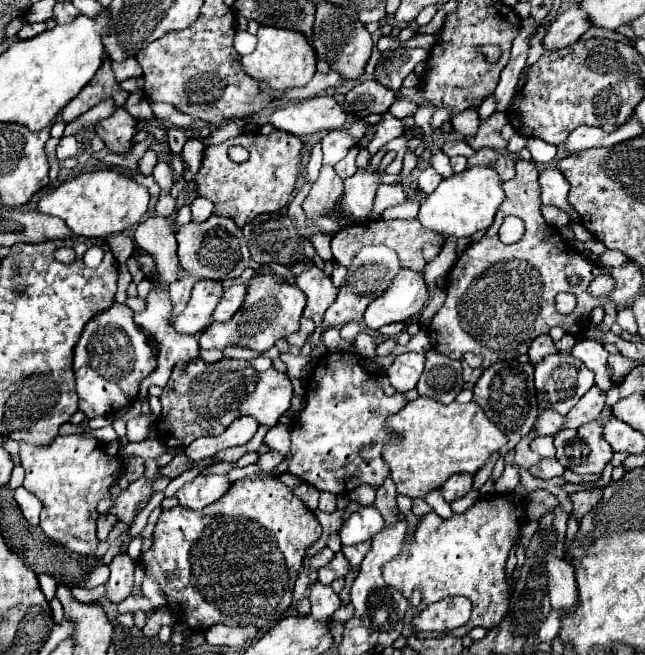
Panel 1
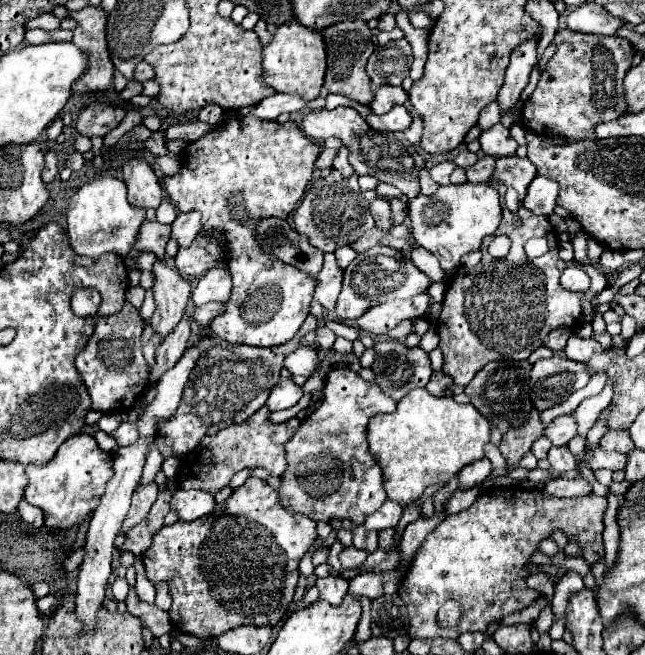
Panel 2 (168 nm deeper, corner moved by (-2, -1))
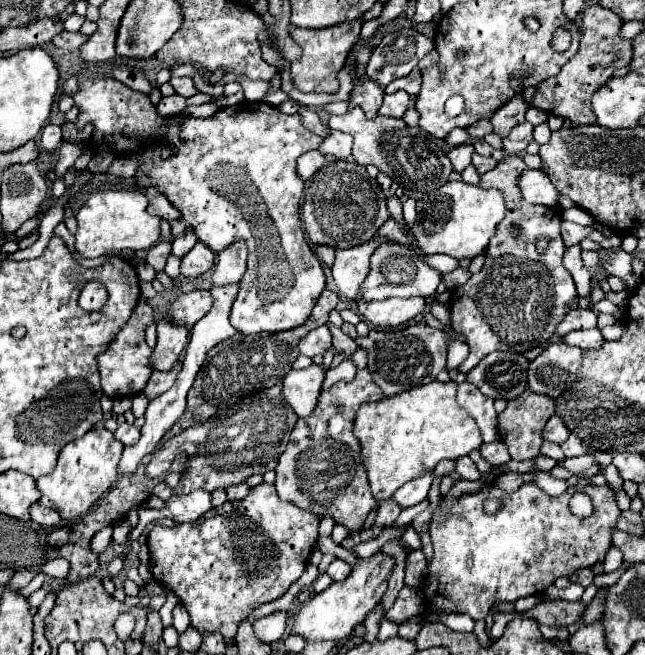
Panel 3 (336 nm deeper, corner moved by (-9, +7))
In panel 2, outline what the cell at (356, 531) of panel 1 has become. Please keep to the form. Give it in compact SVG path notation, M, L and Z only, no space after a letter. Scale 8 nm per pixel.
M386 501L382 503L382 507L374 513L368 513L362 527L364 529L374 529L374 531L382 531L382 529L388 529L388 527L396 527L400 515L402 515L402 509L398 503L394 501Z

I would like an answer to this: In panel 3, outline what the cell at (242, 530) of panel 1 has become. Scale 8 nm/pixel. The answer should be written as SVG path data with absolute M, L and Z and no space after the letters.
M259 483L243 501L227 501L217 509L209 509L193 523L175 527L155 525L147 537L151 551L149 569L159 585L179 597L181 605L189 611L191 627L195 627L199 633L219 631L223 637L235 639L239 623L245 621L253 609L279 599L289 585L301 577L317 541L317 527L317 515L303 511L289 501L281 501L275 485Z

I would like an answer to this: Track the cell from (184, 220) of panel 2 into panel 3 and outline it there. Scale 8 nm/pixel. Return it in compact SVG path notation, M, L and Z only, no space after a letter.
M187 231L185 235L181 235L181 237L175 237L175 241L173 241L173 249L171 249L171 255L175 255L175 257L183 257L183 255L187 255L191 249L193 249L193 245L197 243L197 237L195 237L195 233L193 231Z

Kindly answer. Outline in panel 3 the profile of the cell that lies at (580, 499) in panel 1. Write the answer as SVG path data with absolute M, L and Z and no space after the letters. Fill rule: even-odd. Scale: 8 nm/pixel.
M525 483L515 493L505 493L495 485L491 485L489 489L461 495L449 509L461 509L463 515L459 513L447 515L445 511L437 509L439 517L431 521L429 533L431 533L435 557L429 563L429 575L425 579L425 597L429 599L429 605L435 611L463 613L463 615L469 615L473 621L485 619L495 601L517 601L527 595L543 593L547 587L553 585L555 579L571 577L577 569L593 567L597 561L603 561L611 547L611 529L617 525L617 519L621 515L609 487L579 489L575 485L575 487L569 487L567 493L559 497L551 497L535 483ZM577 491L587 493L595 505L595 513L587 519L579 519L569 511L569 499ZM485 497L503 497L505 507L495 515L485 515L481 507Z

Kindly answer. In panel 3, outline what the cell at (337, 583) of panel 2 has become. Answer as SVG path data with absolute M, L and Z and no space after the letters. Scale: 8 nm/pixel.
M335 559L335 561L329 565L329 569L327 569L327 575L329 575L333 581L343 581L343 579L349 577L349 573L351 573L351 565L345 563L345 561L341 561L341 559Z

